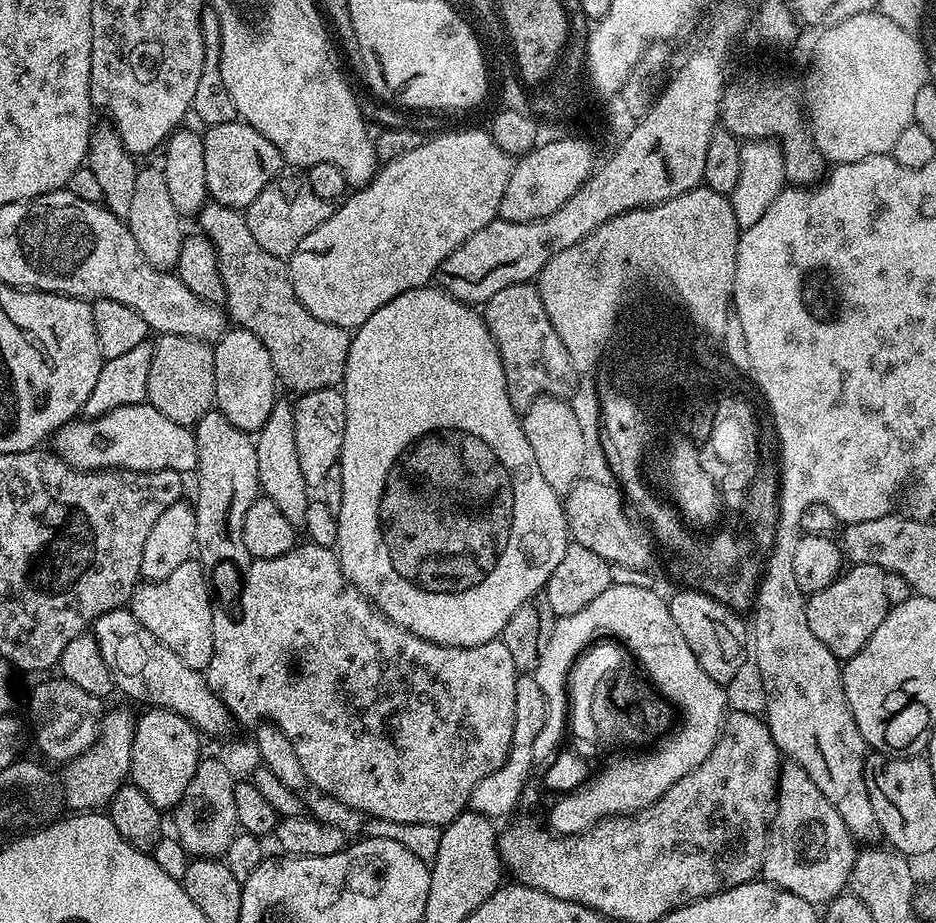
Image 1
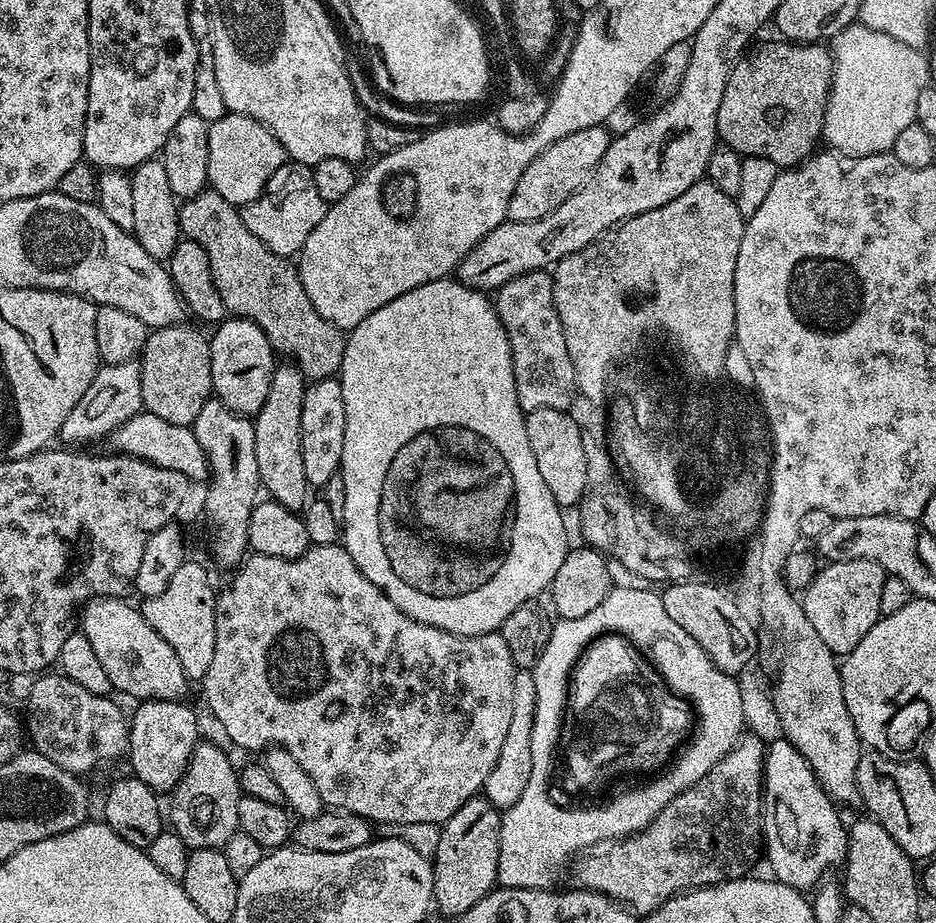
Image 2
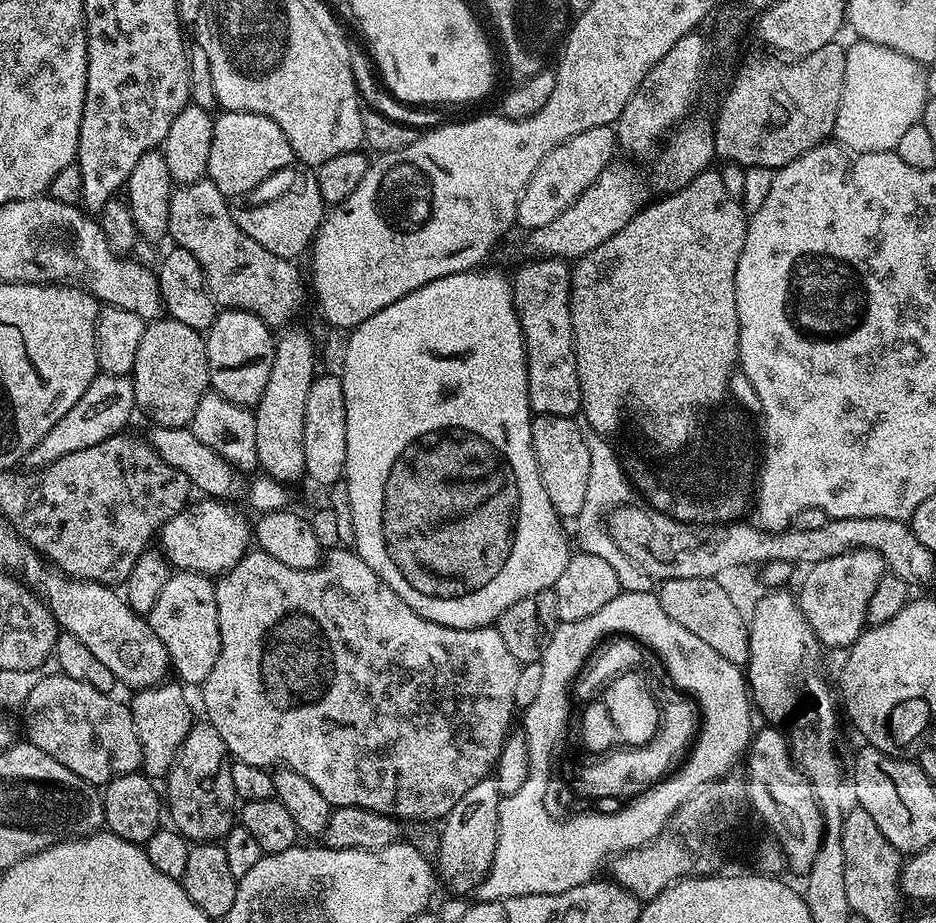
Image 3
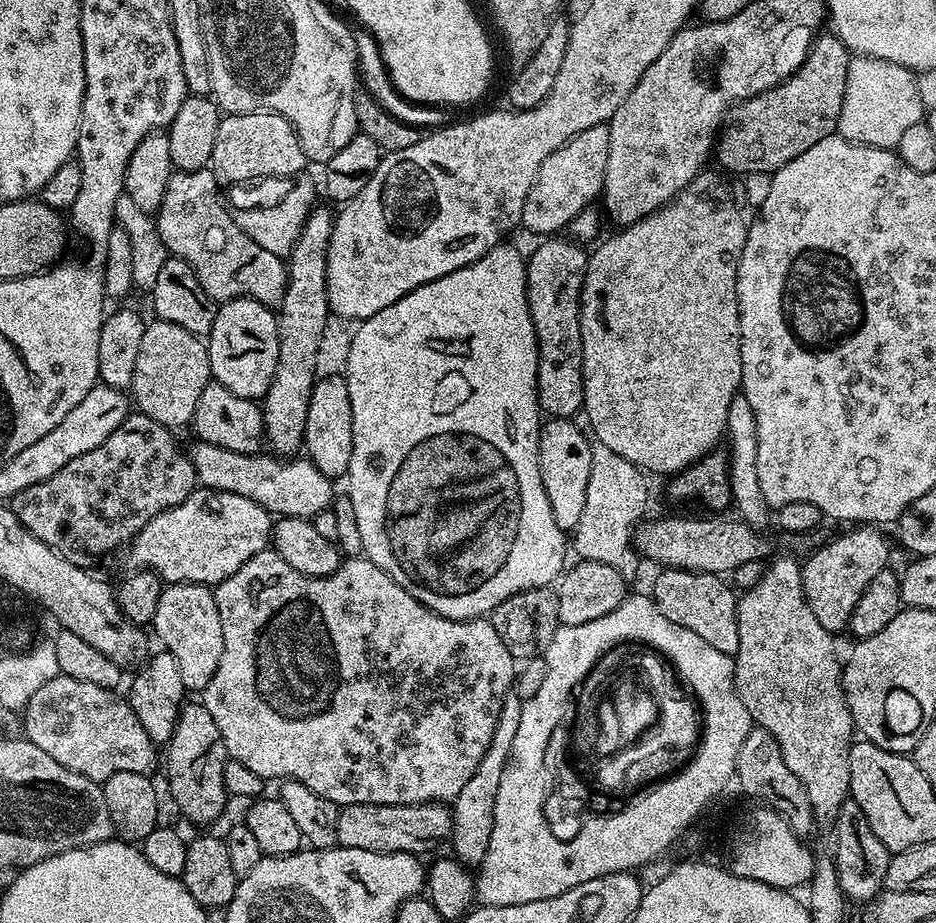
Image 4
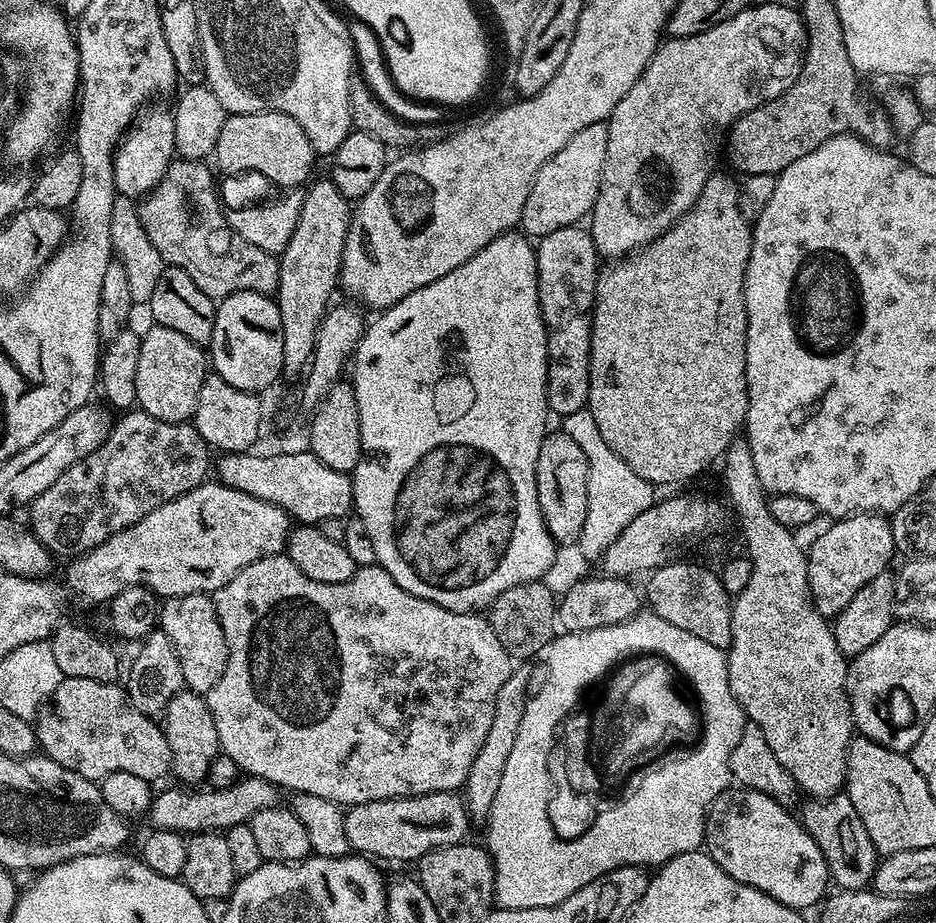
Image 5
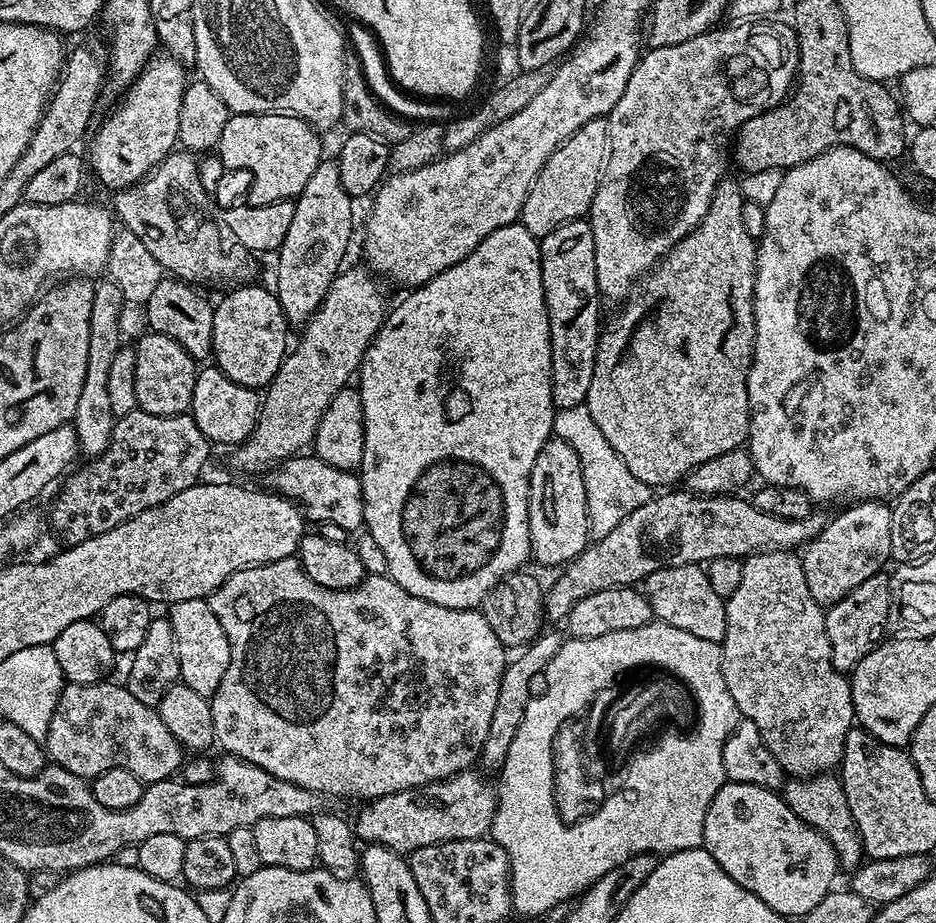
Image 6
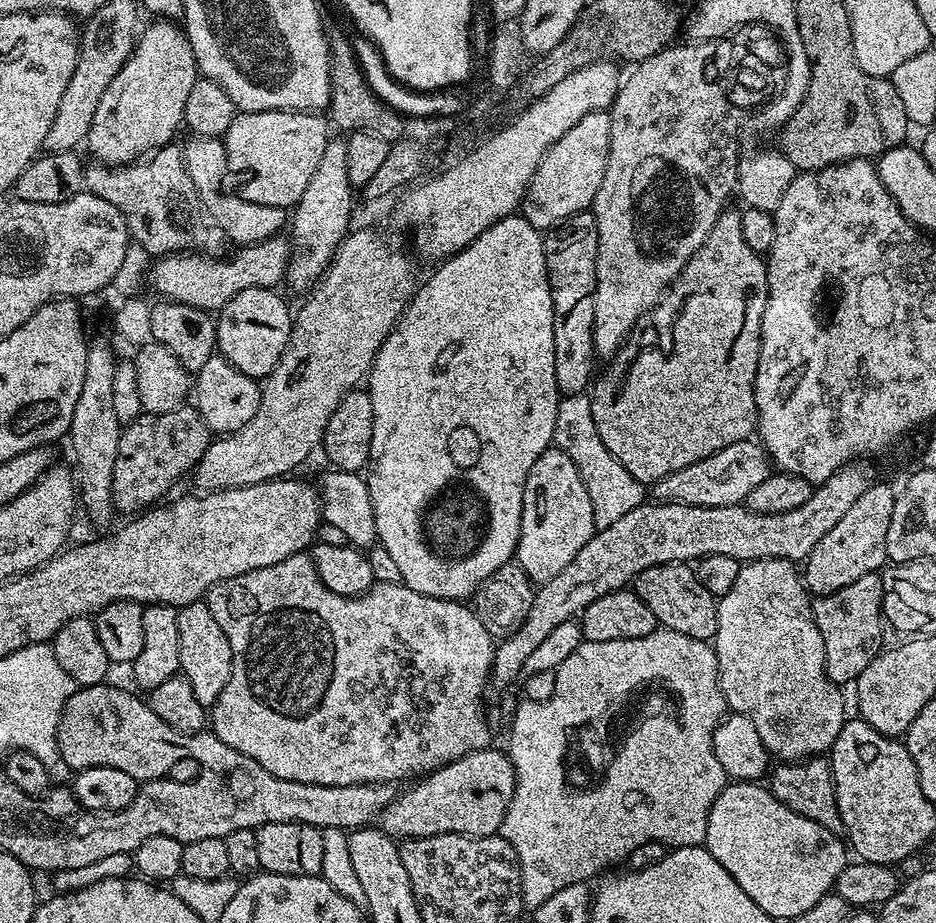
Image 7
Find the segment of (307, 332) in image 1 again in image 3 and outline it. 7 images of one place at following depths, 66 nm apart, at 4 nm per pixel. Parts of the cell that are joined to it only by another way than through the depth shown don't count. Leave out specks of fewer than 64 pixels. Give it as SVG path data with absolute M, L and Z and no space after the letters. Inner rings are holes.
M205 178L193 184L181 184L175 189L170 198L170 218L168 219L168 236L171 243L178 248L190 250L194 258L204 271L204 281L208 287L208 293L216 301L221 309L237 308L243 312L252 312L262 322L266 322L273 330L283 329L291 325L300 308L300 303L306 296L306 280L300 277L300 272L293 261L286 258L278 258L278 254L270 254L259 242L254 242L250 234L243 232L236 225L233 209L228 209L229 201L220 193L218 186L214 186L211 180Z

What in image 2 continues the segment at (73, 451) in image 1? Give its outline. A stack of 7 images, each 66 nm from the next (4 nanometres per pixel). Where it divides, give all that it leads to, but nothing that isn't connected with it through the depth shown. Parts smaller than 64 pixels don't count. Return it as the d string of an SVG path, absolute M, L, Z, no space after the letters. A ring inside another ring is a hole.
M138 412L136 416L130 417L128 421L122 422L114 429L110 441L112 441L113 453L142 458L166 470L178 470L178 474L186 474L190 482L209 479L208 459L202 446L198 446L198 438L194 438L191 427L174 426L170 422L165 422L163 418L158 418L158 414Z

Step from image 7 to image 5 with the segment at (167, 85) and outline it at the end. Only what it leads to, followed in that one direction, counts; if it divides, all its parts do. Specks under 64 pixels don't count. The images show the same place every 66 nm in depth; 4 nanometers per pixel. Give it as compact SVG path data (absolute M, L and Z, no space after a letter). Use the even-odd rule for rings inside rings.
M152 108L140 113L131 128L124 133L120 145L112 157L114 162L114 186L122 196L143 198L162 182L166 170L176 156L174 142L174 118L169 109Z

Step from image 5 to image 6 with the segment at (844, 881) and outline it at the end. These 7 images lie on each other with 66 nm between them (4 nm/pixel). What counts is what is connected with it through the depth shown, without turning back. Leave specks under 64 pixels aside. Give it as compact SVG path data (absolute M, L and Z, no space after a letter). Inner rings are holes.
M821 774L819 776L806 776L803 778L785 779L782 785L783 800L798 816L813 830L825 836L830 846L837 854L837 862L841 869L855 870L860 867L865 859L864 847L860 841L860 835L856 829L854 818L848 809L844 784L836 774Z

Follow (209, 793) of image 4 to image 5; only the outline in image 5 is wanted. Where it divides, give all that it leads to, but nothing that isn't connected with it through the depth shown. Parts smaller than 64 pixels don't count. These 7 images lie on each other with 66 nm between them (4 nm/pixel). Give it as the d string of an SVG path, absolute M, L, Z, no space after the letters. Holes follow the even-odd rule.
M182 690L170 702L162 717L162 729L166 742L169 743L169 754L171 756L170 772L176 775L181 785L200 786L208 779L210 764L215 756L221 755L220 743L218 742L218 730L214 726L214 714L210 714L210 706L207 699L201 693Z

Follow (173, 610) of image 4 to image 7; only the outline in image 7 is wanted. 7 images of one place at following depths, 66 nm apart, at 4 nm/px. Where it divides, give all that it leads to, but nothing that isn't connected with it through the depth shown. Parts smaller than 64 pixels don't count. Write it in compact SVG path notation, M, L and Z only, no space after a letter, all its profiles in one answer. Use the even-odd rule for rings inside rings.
M207 603L187 604L178 611L178 646L180 647L180 672L194 686L194 698L205 706L216 703L218 694L226 690L232 669L232 651L222 626L210 614Z

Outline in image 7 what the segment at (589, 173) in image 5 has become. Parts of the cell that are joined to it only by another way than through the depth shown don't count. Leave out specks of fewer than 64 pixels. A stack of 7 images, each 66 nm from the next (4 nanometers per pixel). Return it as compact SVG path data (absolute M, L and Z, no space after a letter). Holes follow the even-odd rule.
M591 112L548 147L542 162L538 162L538 170L534 170L534 178L530 178L522 201L522 215L535 228L558 228L579 217L576 216L579 212L587 213L591 209L606 174L611 125L612 117L608 112Z

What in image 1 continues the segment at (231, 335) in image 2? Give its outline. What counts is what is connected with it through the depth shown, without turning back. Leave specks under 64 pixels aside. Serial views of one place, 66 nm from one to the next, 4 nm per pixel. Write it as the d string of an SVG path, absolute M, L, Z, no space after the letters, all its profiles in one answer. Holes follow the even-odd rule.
M232 326L216 341L212 353L216 383L215 407L226 418L230 418L230 422L234 422L238 430L249 434L259 432L270 416L270 410L278 402L276 371L270 362L266 346L262 346L262 342L258 342L258 338L250 334L250 330Z

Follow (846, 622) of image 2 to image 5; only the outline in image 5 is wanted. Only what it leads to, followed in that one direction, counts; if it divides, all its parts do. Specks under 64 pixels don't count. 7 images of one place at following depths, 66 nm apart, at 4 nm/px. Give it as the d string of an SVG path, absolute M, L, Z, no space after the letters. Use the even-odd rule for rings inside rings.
M858 512L854 516L844 516L837 519L812 545L807 545L806 555L808 558L808 585L814 606L826 618L834 618L846 605L854 599L854 594L870 582L870 578L878 578L878 574L889 571L892 556L897 555L892 522L887 515L875 512Z

